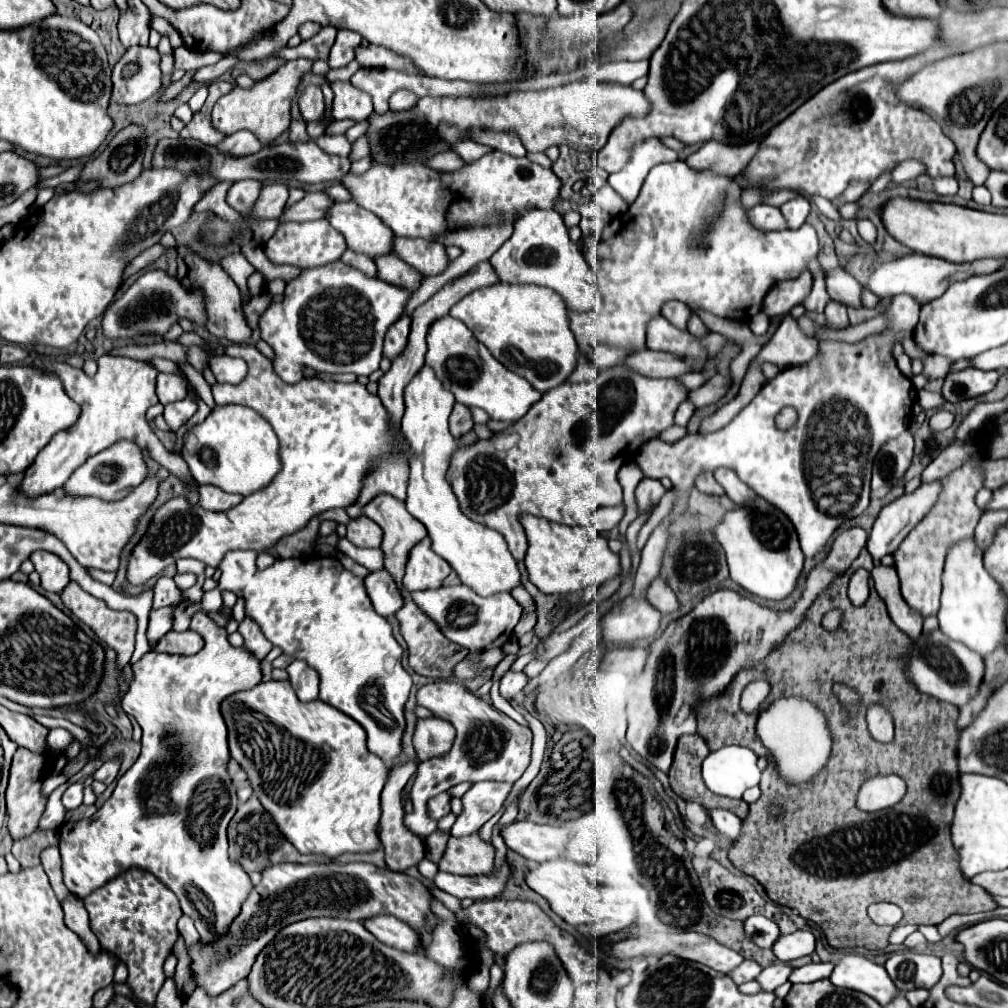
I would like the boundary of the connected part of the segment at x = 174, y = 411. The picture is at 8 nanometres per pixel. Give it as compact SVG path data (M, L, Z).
M191 390L181 402L171 402L165 406L165 420L171 428L171 432L177 432L193 414L197 412L197 396Z

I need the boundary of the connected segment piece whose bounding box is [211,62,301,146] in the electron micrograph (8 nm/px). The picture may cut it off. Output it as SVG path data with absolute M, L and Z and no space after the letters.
M285 62L269 78L255 82L255 86L251 90L243 90L239 86L235 86L229 94L221 96L217 100L217 104L213 106L213 112L211 112L213 128L217 132L223 132L225 136L231 136L233 132L239 132L239 130L249 130L259 138L259 142L263 146L271 144L277 136L281 136L289 128L289 122L291 122L289 106L291 106L293 96L297 94L299 76L301 76L301 72L295 68L295 62Z

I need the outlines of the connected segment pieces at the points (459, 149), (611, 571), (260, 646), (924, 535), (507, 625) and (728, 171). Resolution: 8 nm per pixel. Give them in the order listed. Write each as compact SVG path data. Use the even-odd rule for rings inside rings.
M461 140L461 142L453 144L451 150L457 152L457 154L459 154L463 160L467 160L467 162L473 162L473 160L485 156L487 152L491 152L491 148L487 148L487 146L483 146L483 144L477 144L477 142L471 142L471 140Z
M521 514L519 522L527 536L527 554L525 566L529 580L545 594L567 594L579 592L593 584L601 586L603 582L619 576L621 564L619 556L613 554L607 546L607 540L595 528L583 526L563 526L537 518L533 514Z
M245 618L241 624L239 624L239 634L243 636L243 640L245 640L245 650L249 650L257 660L263 660L269 652L271 652L271 644L269 644L269 640L263 636L263 632L261 632L261 628L259 626L255 626L255 622L253 620L249 620L249 618Z
M977 454L971 460L967 460L959 470L941 478L943 490L935 508L909 532L903 544L893 552L895 570L901 580L901 594L905 602L917 612L921 612L923 616L937 614L939 610L941 570L943 570L947 548L957 540L969 538L983 514L983 510L975 506L975 494L983 488L983 474L977 470L977 464L983 458L985 458L983 454Z
M465 584L459 586L441 586L437 590L425 590L425 592L413 592L413 600L417 606L437 622L441 632L455 644L467 648L469 652L481 652L495 646L501 646L507 642L513 634L513 628L517 626L521 618L521 606L513 600L511 594L495 594L495 596L479 596Z
M767 134L759 136L755 144L745 144L739 148L731 148L731 144L719 144L717 140L711 140L701 146L701 150L693 152L687 158L687 164L695 170L715 170L725 176L737 176L751 162L765 136Z

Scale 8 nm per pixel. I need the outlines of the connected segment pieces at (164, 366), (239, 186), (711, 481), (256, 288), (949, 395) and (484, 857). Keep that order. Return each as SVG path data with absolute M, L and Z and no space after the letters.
M151 358L151 360L147 360L157 372L179 372L181 374L181 370L177 368L177 364L175 362L171 362L171 360L165 360L165 358Z
M239 180L229 188L227 204L237 212L247 214L251 210L251 206L255 204L255 200L259 198L259 192L261 192L261 182L257 182L257 180Z
M701 472L697 476L697 482L695 482L695 488L705 492L705 494L715 494L715 496L723 496L723 488L717 484L717 480L713 478L711 472Z
M259 272L251 274L247 280L250 294L253 294L253 296L257 296L257 294L263 290L263 286L265 286L265 284L267 284L267 282L265 282L265 278L263 278Z
M977 368L949 372L943 382L943 398L949 402L975 398L975 396L991 392L997 380L999 380L999 372L983 372Z
M477 832L475 836L449 838L447 850L439 862L439 870L457 876L489 874L493 868L493 856L495 848L483 842Z

